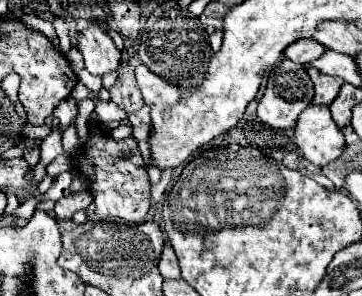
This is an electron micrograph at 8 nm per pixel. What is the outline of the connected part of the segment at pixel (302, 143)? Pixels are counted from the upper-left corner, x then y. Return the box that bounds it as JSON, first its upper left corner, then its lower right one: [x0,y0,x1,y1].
[294,104,346,166]

